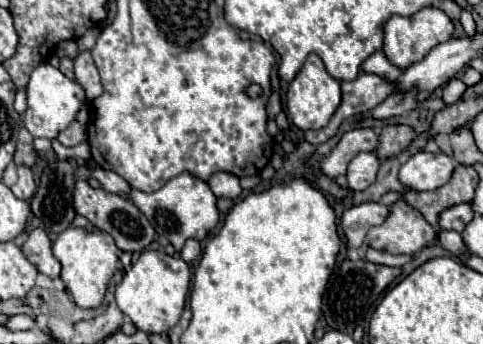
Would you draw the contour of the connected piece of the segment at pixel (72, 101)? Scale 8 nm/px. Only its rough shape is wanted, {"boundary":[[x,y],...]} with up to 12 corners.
{"boundary":[[44,62],[26,86],[26,130],[54,140],[86,96]]}

